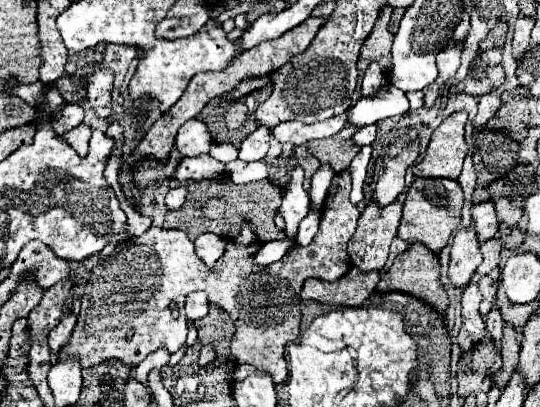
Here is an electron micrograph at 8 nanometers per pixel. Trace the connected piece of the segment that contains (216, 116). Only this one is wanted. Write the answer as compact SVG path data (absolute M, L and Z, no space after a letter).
M270 85L234 101L222 101L218 97L212 99L196 119L208 125L214 143L232 143L234 147L240 147L240 143L258 127L254 111L268 95Z

